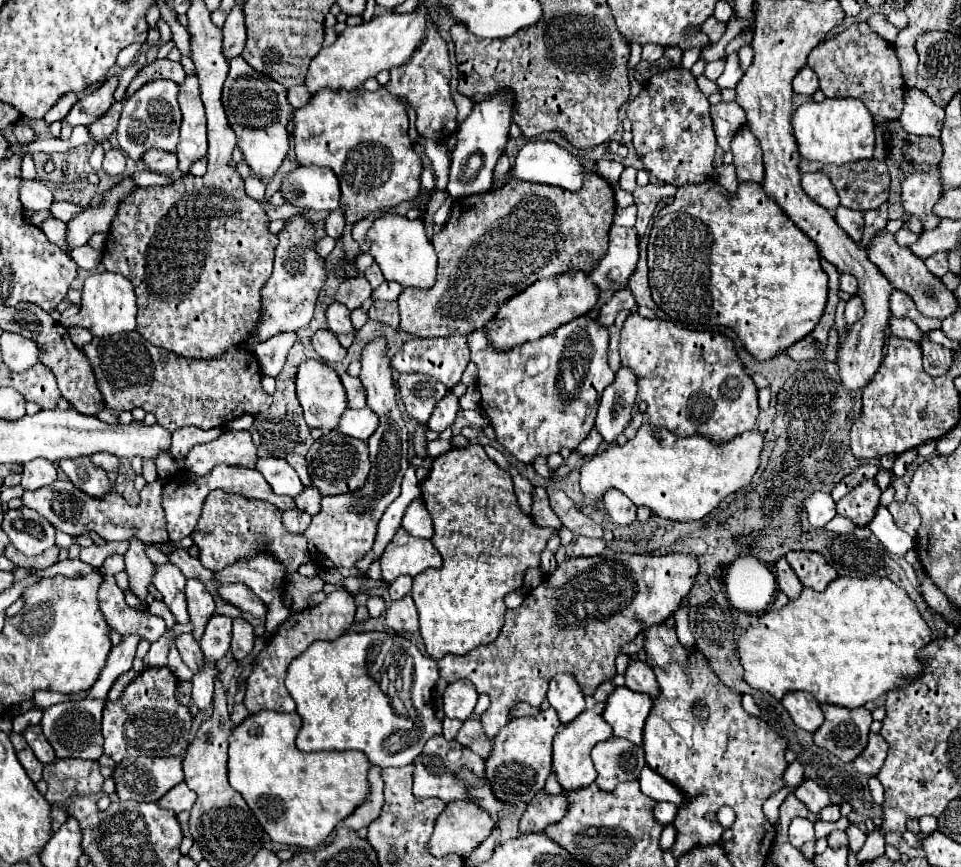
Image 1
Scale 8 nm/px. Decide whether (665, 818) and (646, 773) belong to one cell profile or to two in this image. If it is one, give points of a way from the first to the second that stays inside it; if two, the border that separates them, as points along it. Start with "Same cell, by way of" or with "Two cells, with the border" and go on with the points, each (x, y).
Two cells, with the border (656, 803), (670, 802), (674, 805), (677, 805), (679, 808)

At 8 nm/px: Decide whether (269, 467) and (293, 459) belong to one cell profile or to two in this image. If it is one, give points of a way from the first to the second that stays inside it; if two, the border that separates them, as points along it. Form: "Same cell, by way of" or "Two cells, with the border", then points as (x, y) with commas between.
Two cells, with the border (285, 459), (293, 467), (293, 470), (297, 472), (300, 481), (304, 484), (304, 487)

